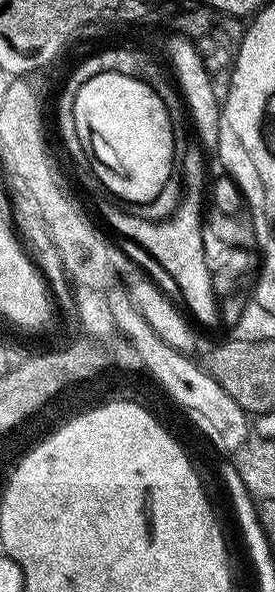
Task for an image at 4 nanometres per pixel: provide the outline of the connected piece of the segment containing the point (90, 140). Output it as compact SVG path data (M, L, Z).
M116 71L94 76L76 94L75 120L76 133L87 153L89 168L94 169L95 176L115 194L110 193L115 199L126 204L149 203L175 173L173 124L170 123L169 112L165 110L160 96L148 83L132 76L118 75Z

